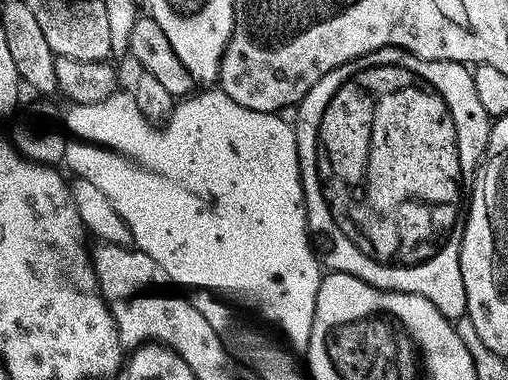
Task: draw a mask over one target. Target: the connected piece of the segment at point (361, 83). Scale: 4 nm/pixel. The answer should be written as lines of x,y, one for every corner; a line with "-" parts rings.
388,45
386,49
376,49
365,53
354,61
335,67
301,100
297,111
297,154
301,168
301,186
305,196
305,224
309,230
309,240
317,260
326,270
334,273
355,275
376,289
386,289
396,293
410,293
427,299
446,319
456,322
466,316
467,297
463,291
463,275
459,267
459,217
457,212
463,209
463,194
467,189
467,179
472,178
484,156
486,143
489,141
491,118
483,111
479,95
475,95
473,74
459,61
428,61
408,53
406,49
397,49

